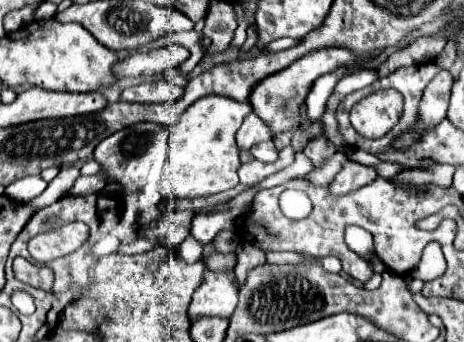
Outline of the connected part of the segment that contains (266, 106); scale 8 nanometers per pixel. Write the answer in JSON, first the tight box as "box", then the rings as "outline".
{"box":[249,46,381,138],"outline":[[[331,46],[331,48],[321,48],[321,50],[313,50],[305,56],[301,56],[299,60],[295,60],[291,66],[287,66],[285,70],[277,72],[277,74],[271,74],[267,76],[265,80],[261,80],[251,96],[249,96],[249,102],[253,106],[253,112],[257,112],[257,116],[269,124],[269,132],[271,136],[275,138],[277,134],[283,134],[287,130],[291,130],[293,126],[299,126],[301,124],[301,114],[299,114],[299,108],[301,104],[305,102],[313,82],[323,76],[323,74],[331,74],[339,68],[347,68],[347,66],[365,66],[369,64],[373,58],[377,58],[381,54],[381,50],[375,50],[375,52],[365,52],[365,54],[355,54],[351,50],[345,50],[345,48],[337,48],[337,46]]]}

